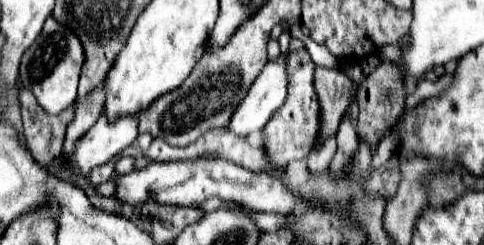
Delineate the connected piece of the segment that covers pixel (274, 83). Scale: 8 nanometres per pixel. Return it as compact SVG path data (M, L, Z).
M281 22L283 26L283 34L279 36L279 44L281 44L281 58L277 62L269 62L263 72L255 78L255 82L251 84L247 96L243 98L243 102L237 106L237 110L233 112L229 124L227 124L227 130L237 134L237 136L251 136L255 132L261 132L265 128L265 124L269 122L271 114L283 104L285 100L285 94L287 94L287 74L285 74L285 54L287 54L287 46L289 46L289 40L291 40L291 32L289 32L289 24L287 22Z

